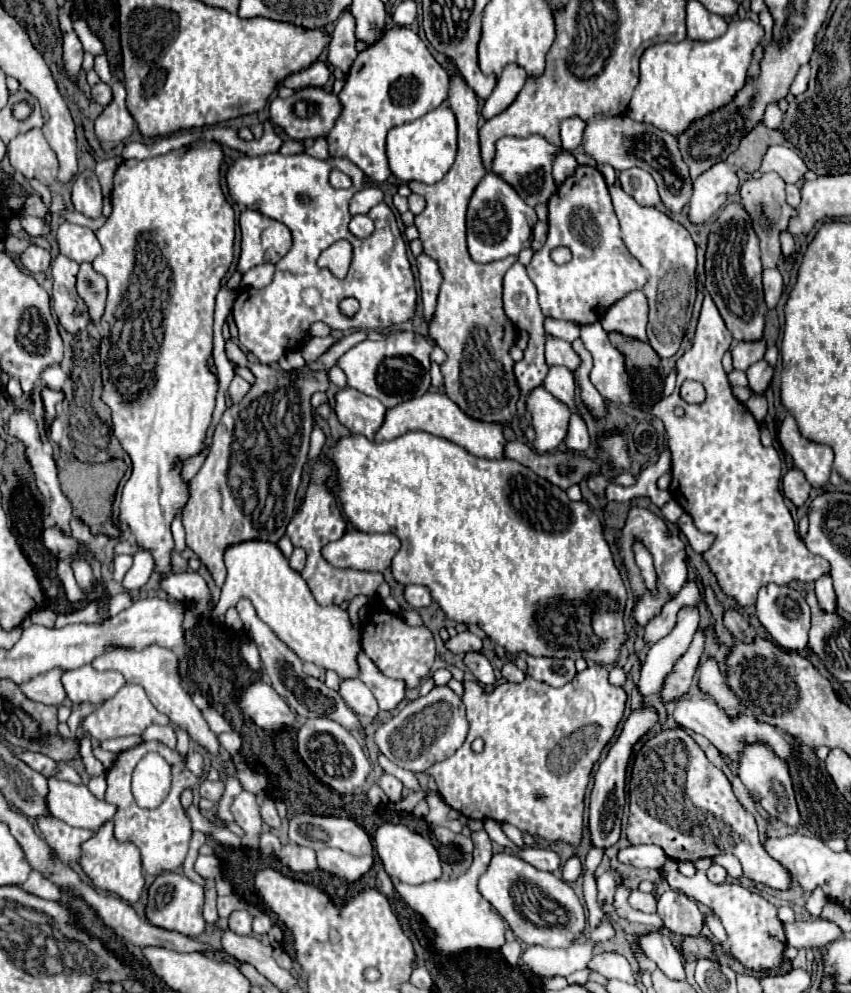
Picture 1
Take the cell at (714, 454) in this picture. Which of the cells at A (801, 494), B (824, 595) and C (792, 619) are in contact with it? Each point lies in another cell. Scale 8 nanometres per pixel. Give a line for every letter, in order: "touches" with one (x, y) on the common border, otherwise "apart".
A: touches (782, 491)
B: touches (821, 576)
C: touches (769, 583)

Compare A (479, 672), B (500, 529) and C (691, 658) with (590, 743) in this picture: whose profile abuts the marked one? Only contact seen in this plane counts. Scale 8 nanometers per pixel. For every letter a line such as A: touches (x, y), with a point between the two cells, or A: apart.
A: touches (482, 684)
B: touches (599, 664)
C: apart

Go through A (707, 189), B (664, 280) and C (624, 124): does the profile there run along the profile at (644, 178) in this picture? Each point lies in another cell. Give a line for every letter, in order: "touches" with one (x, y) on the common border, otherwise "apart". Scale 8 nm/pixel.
A: apart
B: touches (634, 198)
C: touches (651, 176)

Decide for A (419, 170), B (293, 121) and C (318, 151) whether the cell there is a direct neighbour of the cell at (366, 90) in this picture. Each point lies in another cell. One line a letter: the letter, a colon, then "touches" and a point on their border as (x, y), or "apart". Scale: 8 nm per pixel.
A: touches (403, 124)
B: touches (339, 115)
C: touches (328, 148)

